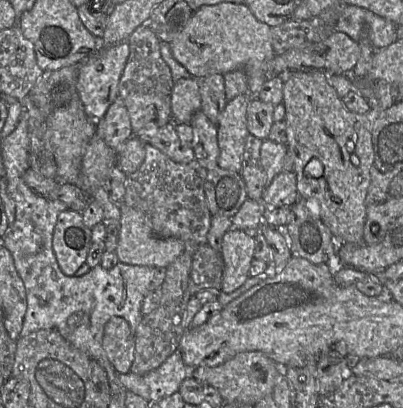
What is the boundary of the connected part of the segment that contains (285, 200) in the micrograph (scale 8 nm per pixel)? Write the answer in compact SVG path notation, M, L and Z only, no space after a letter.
M281 171L263 191L265 207L291 207L299 198L297 176L294 171Z

